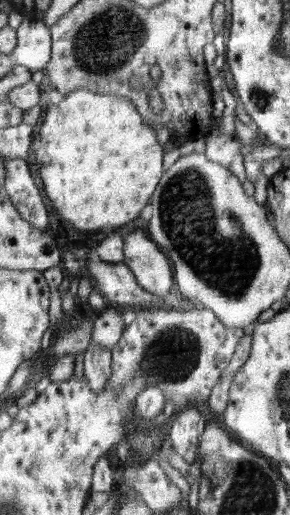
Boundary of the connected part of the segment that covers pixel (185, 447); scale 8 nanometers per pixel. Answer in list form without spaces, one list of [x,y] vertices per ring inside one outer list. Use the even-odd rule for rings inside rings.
[[[194,406],[176,411],[173,417],[173,425],[168,436],[173,440],[177,454],[180,454],[188,464],[193,464],[194,458],[199,456],[202,421],[202,412]]]

